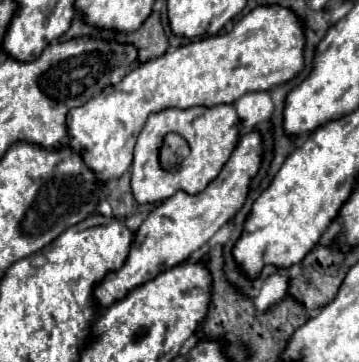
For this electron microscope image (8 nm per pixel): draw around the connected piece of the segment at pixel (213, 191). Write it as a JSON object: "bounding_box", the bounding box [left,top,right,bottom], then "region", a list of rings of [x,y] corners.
{"bounding_box":[95,130,263,308],"region":[[[249,130],[247,134],[241,136],[237,148],[233,150],[231,158],[227,160],[219,176],[203,192],[195,196],[177,192],[175,196],[161,202],[135,232],[135,240],[131,244],[131,252],[125,266],[119,272],[107,274],[107,278],[95,288],[97,302],[105,308],[115,300],[125,298],[125,294],[135,286],[153,280],[157,274],[161,274],[161,270],[167,270],[187,260],[193,252],[205,246],[211,240],[211,236],[223,224],[227,224],[245,204],[251,180],[261,170],[261,160],[263,160],[263,138],[257,130]]]}

